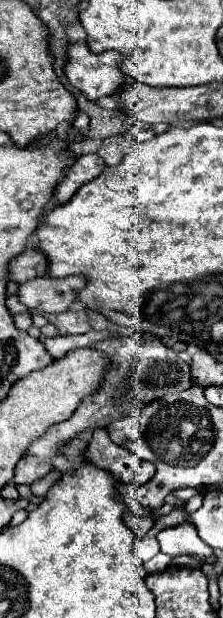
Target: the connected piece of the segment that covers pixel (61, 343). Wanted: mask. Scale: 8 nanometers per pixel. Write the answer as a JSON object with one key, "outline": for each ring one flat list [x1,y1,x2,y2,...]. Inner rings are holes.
{"outline":[[91,330,87,334,81,334,81,336,55,336,55,338,45,338,45,348,47,352,59,360,63,358,69,350,75,350,75,348,85,348,85,346,91,346,93,342,97,340,105,340,105,336,115,336,115,332,97,332,97,330]]}

